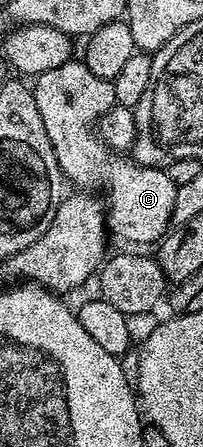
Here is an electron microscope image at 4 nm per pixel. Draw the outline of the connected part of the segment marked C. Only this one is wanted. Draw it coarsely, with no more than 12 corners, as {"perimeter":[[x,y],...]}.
{"perimeter":[[83,60],[35,75],[32,95],[65,179],[108,186],[106,226],[159,243],[177,186],[109,150],[116,105]]}

